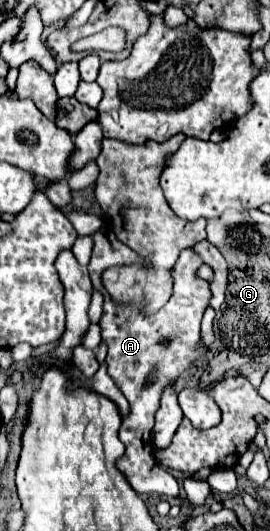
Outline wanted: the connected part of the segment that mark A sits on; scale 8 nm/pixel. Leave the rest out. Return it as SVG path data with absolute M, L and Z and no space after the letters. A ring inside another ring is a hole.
M102 226L94 238L94 250L92 260L88 264L90 278L94 284L94 290L104 296L104 316L100 320L102 326L102 338L108 344L108 374L116 382L116 386L122 390L126 400L130 402L130 414L122 418L120 426L120 440L126 446L126 452L122 458L118 458L118 470L124 474L126 482L138 492L138 494L164 494L164 496L178 496L180 486L176 478L160 468L154 458L154 444L152 444L152 426L154 426L154 414L160 408L160 396L162 388L176 380L206 348L198 346L200 340L200 320L206 310L206 304L210 300L210 284L206 280L196 278L196 270L202 266L200 256L196 256L194 250L182 252L178 262L172 268L174 278L174 292L166 306L162 306L156 314L144 316L138 306L122 306L114 304L112 298L102 286L102 274L105 270L114 266L123 266L140 261L137 254L120 242L113 230L108 226ZM160 338L170 340L170 348L162 348L158 344Z

